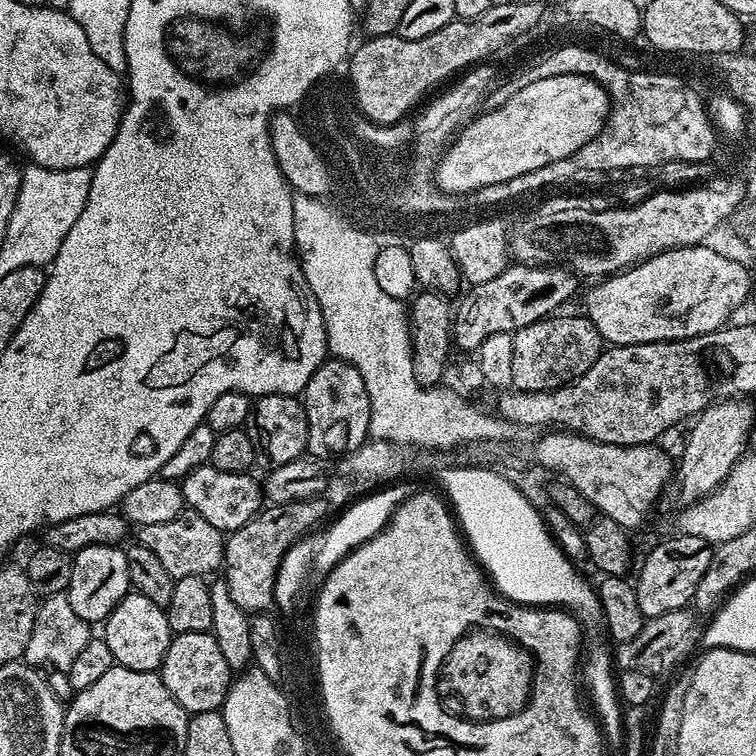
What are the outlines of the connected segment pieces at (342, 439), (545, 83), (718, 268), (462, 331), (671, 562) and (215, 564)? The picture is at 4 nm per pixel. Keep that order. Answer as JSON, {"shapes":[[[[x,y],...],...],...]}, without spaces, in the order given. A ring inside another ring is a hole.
{"shapes":[[[[335,358],[325,359],[304,387],[302,399],[308,419],[308,452],[313,457],[343,458],[369,439],[370,398],[362,374],[354,365]]],[[[559,74],[558,77],[541,78],[531,82],[514,94],[504,105],[483,111],[471,118],[455,135],[455,139],[442,153],[437,164],[437,186],[446,193],[465,194],[480,187],[508,182],[539,167],[557,163],[568,155],[581,150],[594,140],[607,122],[609,99],[607,91],[588,76]]],[[[704,244],[691,248],[669,248],[657,256],[650,256],[607,278],[601,279],[584,296],[583,315],[587,316],[609,345],[645,344],[659,340],[685,340],[725,327],[733,319],[732,311],[743,302],[752,288],[748,272],[736,260]]],[[[510,264],[502,274],[487,282],[473,285],[460,305],[455,305],[452,338],[457,349],[476,352],[490,335],[514,333],[553,315],[578,288],[579,277],[557,265]]],[[[672,534],[669,540],[654,545],[640,564],[640,577],[634,580],[638,610],[642,610],[644,617],[688,608],[696,599],[698,582],[702,582],[702,574],[706,574],[706,566],[710,566],[713,551],[713,545],[707,544],[702,538],[679,534]]],[[[185,511],[178,518],[170,522],[161,522],[154,526],[139,529],[138,543],[146,546],[146,550],[153,552],[162,561],[166,574],[178,581],[187,576],[211,577],[212,571],[219,569],[224,562],[225,533],[219,532],[206,518],[196,512]]]]}

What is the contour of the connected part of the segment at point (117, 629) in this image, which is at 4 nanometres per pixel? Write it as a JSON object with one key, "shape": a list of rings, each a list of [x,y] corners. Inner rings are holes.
{"shape":[[[135,590],[129,591],[128,595],[122,598],[122,602],[114,606],[108,619],[103,621],[103,628],[102,638],[106,646],[110,646],[113,661],[121,668],[139,672],[155,672],[159,669],[174,635],[168,625],[167,611],[154,606],[150,598]]]}

